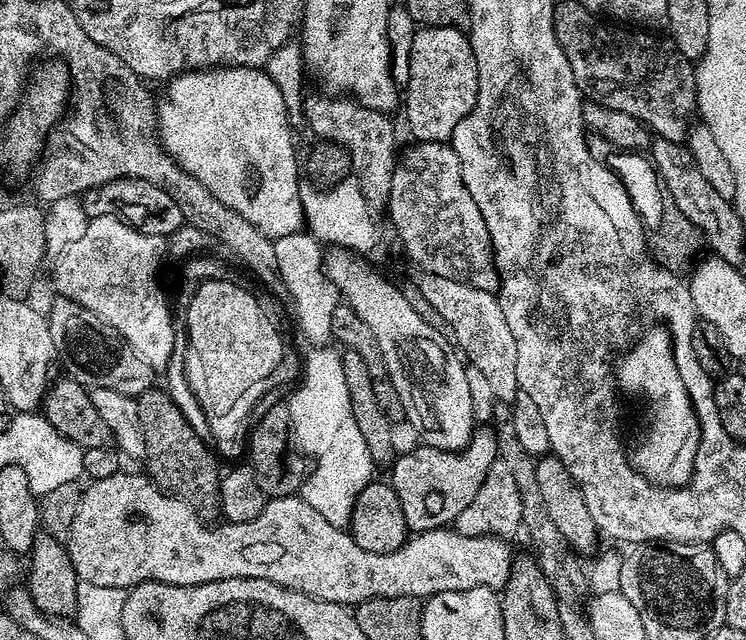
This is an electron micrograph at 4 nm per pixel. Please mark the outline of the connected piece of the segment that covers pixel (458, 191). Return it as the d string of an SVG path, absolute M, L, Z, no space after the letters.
M416 142L411 146L413 148L408 148L405 150L405 152L403 149L403 151L399 153L396 162L396 169L392 175L392 181L390 182L390 198L388 199L386 215L392 219L392 224L394 227L396 227L394 230L395 237L397 239L401 238L401 236L406 236L406 238L408 238L408 234L412 234L412 238L418 242L418 230L416 230L416 228L412 228L412 226L420 226L418 222L432 222L432 220L436 220L438 216L442 216L444 220L448 218L448 220L450 220L450 224L454 224L454 230L462 230L462 228L466 228L466 230L474 230L474 232L478 232L478 234L488 232L486 230L486 222L482 222L482 210L478 210L478 206L474 202L474 198L470 198L470 190L466 190L466 182L462 182L462 166L458 162L458 154L454 154L451 143L445 142L443 144L435 144L434 142L426 142L425 144L422 144Z

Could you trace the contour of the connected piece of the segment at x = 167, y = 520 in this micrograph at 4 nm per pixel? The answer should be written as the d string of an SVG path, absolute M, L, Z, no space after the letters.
M121 470L110 478L91 481L84 488L74 526L70 526L66 541L70 562L74 562L76 575L86 582L94 582L94 586L127 590L147 580L194 586L218 582L222 578L262 578L283 588L298 590L315 600L355 606L370 598L427 598L439 592L461 592L471 588L500 590L510 578L514 552L508 545L511 543L498 536L467 536L451 527L435 528L415 533L390 554L374 554L362 550L345 529L326 522L326 518L299 495L271 497L254 522L219 522L211 528L208 525L211 523L193 512L188 501L169 496L147 475L127 476L126 472Z

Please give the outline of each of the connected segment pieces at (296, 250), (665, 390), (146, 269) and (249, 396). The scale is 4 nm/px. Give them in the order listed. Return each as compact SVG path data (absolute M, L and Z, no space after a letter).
M299 232L277 237L273 244L275 267L283 280L285 293L292 298L299 330L311 347L325 347L331 341L333 312L340 303L340 295L325 275L318 252L316 256L317 242L306 232Z
M652 326L644 337L637 339L632 347L619 357L614 368L614 375L619 391L629 392L632 396L641 396L648 403L648 425L644 428L644 437L636 449L631 449L630 459L633 468L647 478L649 484L661 484L664 488L682 488L692 478L692 471L700 445L700 419L692 405L690 394L678 374L678 366L672 349L672 336L667 327Z
M93 216L86 226L86 234L54 261L55 291L80 303L113 327L156 374L166 372L178 335L168 313L168 300L160 289L160 263L164 256L165 237L131 228L113 216Z
M235 279L207 280L198 286L194 298L187 300L188 309L184 312L184 324L188 327L185 374L191 395L195 403L200 403L204 420L217 440L215 451L221 457L235 454L243 420L284 360L284 340L275 322L264 313L255 294L236 283Z

